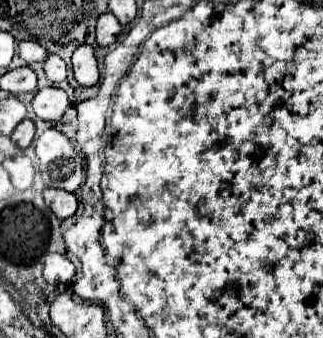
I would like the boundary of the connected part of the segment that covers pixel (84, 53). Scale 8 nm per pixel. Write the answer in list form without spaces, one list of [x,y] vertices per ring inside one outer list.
[[[78,46],[72,54],[72,72],[80,86],[94,86],[98,82],[98,64],[92,46]]]

